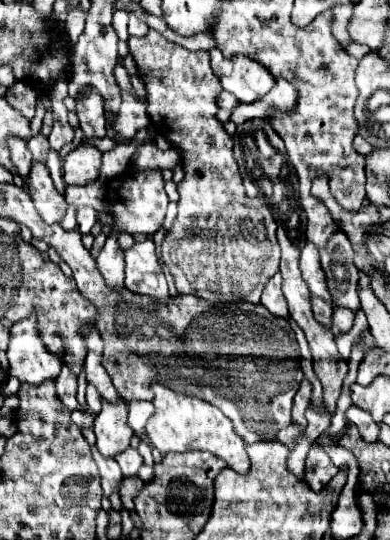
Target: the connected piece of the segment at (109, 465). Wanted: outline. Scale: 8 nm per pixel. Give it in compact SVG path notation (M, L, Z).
M92 447L92 457L98 465L100 471L100 481L102 481L102 489L106 495L110 495L114 489L120 487L120 479L122 479L122 471L118 467L118 463L114 459L106 459L104 455L98 453L96 447Z

